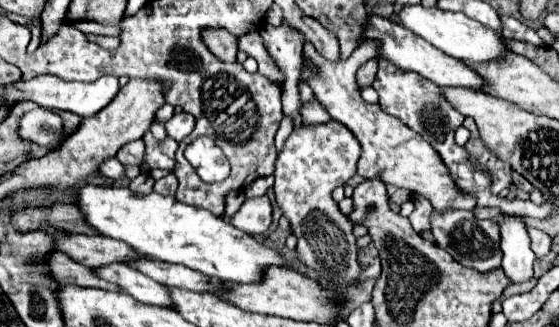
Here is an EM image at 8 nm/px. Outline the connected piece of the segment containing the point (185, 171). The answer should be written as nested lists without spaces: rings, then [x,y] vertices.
[[[189,136],[179,142],[179,150],[177,150],[177,156],[175,156],[175,158],[177,158],[177,172],[175,172],[175,176],[179,178],[179,188],[177,188],[175,198],[177,198],[179,202],[183,202],[183,204],[191,204],[191,206],[201,208],[203,188],[207,188],[209,184],[203,182],[203,180],[197,176],[195,168],[185,160],[183,150],[185,150],[187,144],[189,144]]]

